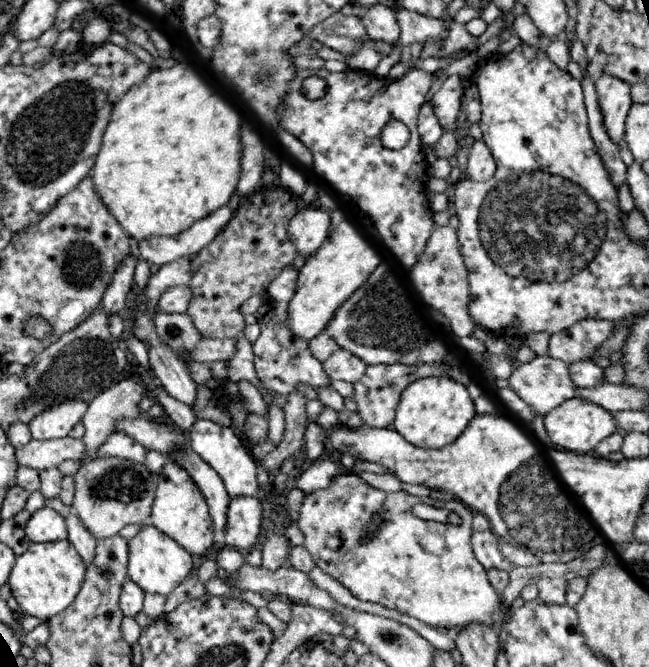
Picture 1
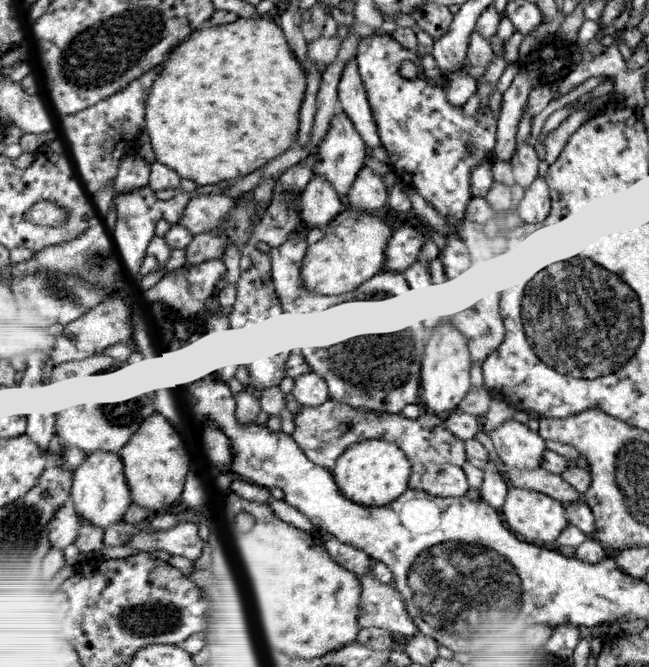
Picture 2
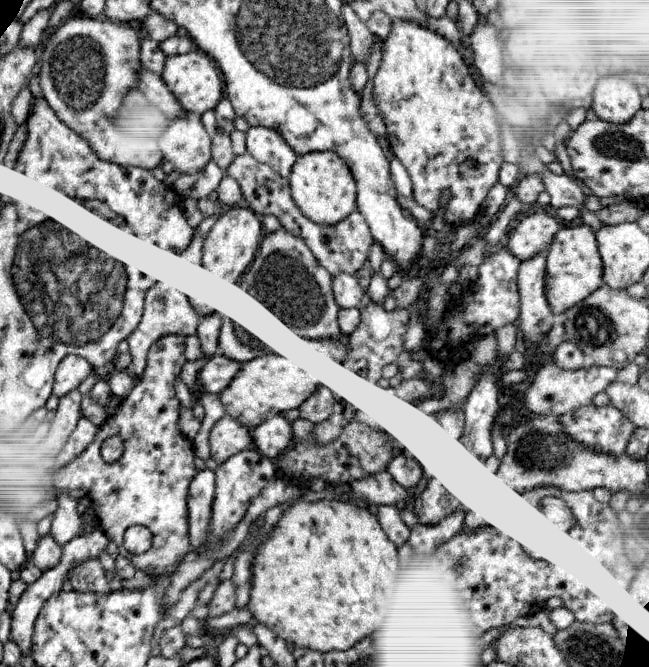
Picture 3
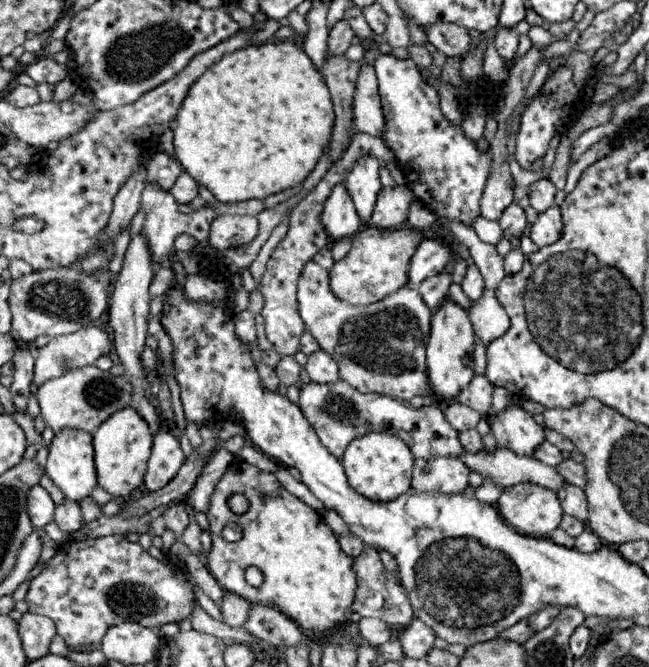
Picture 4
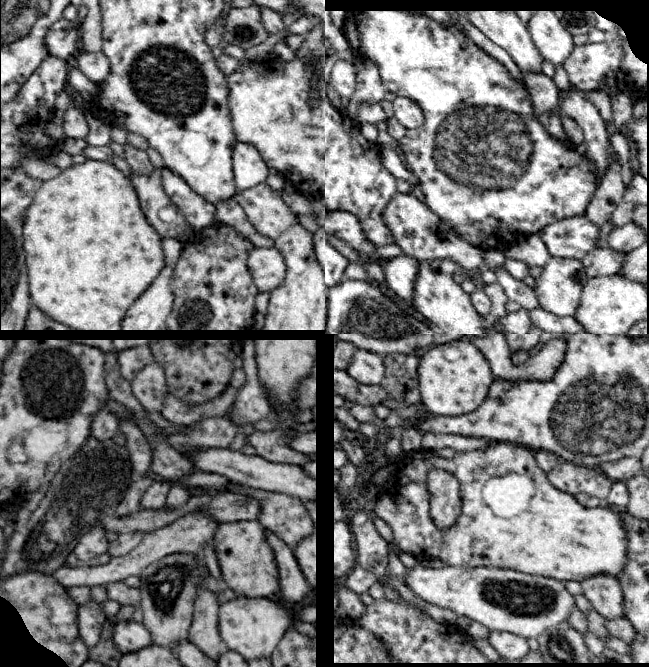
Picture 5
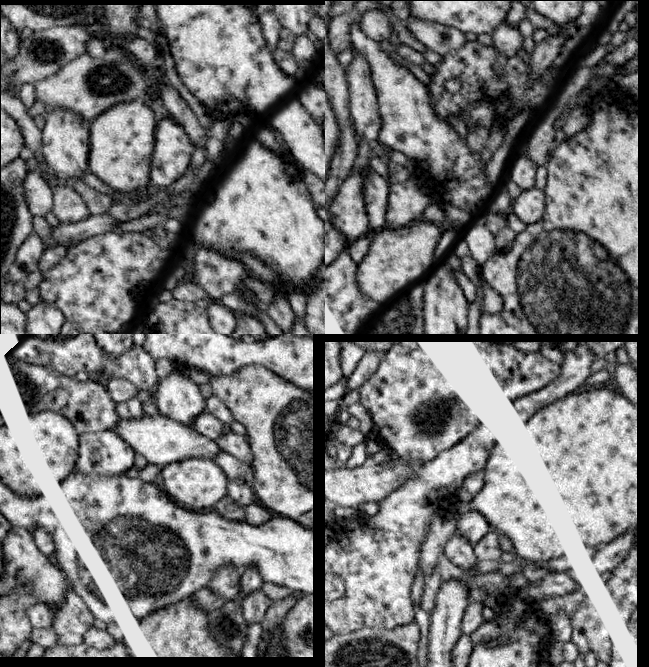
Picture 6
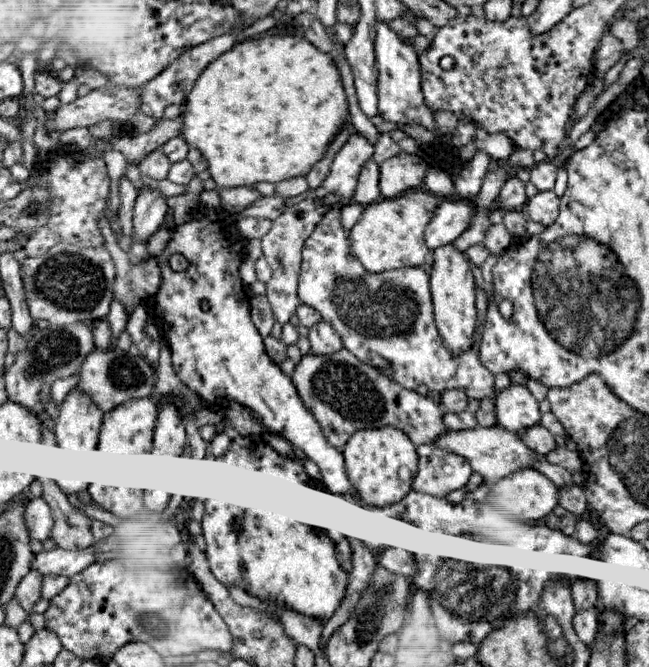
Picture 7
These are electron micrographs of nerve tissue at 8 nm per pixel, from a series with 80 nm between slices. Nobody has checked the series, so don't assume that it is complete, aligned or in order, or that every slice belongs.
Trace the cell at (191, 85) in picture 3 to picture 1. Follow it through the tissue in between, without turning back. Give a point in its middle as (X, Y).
(577, 427)

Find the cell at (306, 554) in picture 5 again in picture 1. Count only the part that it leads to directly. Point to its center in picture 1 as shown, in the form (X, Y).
(244, 524)

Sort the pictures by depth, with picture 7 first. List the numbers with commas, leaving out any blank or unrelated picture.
7, 6, 4, 2, 3, 1, 5

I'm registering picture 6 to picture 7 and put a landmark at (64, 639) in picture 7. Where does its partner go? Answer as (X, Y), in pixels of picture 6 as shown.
(67, 310)

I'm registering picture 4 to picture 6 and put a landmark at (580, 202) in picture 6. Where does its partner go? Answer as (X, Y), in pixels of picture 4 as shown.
(595, 226)

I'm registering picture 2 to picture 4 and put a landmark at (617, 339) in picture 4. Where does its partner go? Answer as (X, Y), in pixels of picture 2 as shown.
(617, 344)

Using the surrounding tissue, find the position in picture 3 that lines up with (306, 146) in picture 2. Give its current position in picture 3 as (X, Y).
(263, 496)

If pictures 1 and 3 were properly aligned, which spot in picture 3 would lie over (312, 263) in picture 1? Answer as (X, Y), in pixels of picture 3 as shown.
(295, 404)

